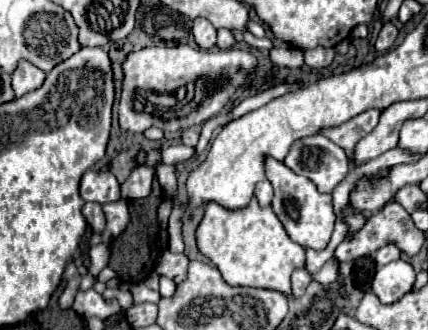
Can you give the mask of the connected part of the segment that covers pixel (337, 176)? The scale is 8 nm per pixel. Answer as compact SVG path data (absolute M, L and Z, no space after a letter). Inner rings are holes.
M323 134L297 140L283 162L293 172L311 178L317 188L327 194L331 194L349 174L349 158L345 150Z

